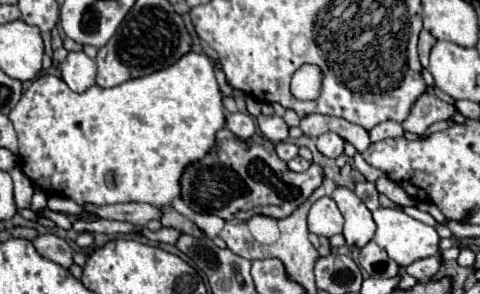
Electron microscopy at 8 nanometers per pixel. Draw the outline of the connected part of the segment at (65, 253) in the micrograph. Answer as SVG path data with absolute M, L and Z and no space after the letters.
M37 235L33 239L35 249L39 251L39 255L43 255L45 259L61 265L61 267L71 267L73 265L73 251L67 245L65 239L57 237L57 235Z

